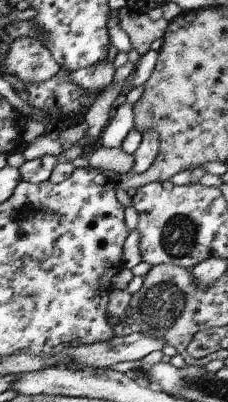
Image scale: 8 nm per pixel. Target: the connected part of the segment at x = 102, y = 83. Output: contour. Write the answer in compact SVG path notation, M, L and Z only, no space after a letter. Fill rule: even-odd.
M105 58L91 66L71 71L67 79L85 92L98 92L110 84L114 70L113 61Z

